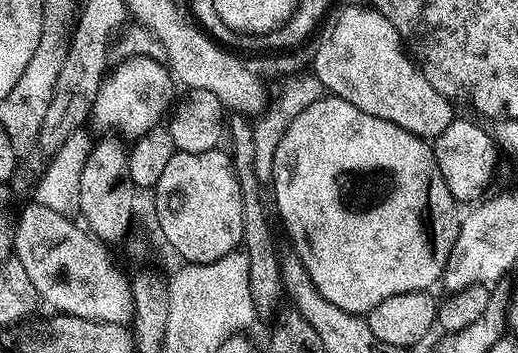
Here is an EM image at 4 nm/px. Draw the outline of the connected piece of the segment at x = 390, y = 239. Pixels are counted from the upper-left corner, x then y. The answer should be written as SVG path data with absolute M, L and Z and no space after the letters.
M326 95L321 101L314 102L306 110L292 119L279 146L275 148L272 182L274 181L274 205L286 224L286 233L294 244L293 252L308 267L308 275L312 275L312 283L328 299L328 303L336 303L349 313L365 315L376 303L388 299L388 295L404 295L408 291L430 291L439 284L442 268L446 265L448 255L456 243L456 235L460 224L460 213L454 210L455 194L448 191L444 179L440 175L440 167L434 158L434 150L423 138L404 131L404 127L396 127L396 123L388 123L388 119L376 119L376 115L368 115L360 111L360 107L352 107L344 99L336 95Z

